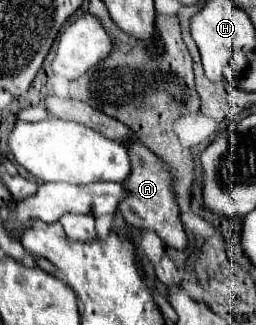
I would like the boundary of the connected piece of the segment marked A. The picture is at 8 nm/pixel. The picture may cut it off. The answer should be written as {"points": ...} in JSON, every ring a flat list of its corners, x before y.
{"points":[[131,140,125,144,131,160,131,174,125,180,125,190,127,196,119,202,117,210,123,214,127,224,141,228,141,230,153,230,159,234,159,238,175,250,183,250,187,246,187,234,183,230,181,218,179,218,179,208,173,198,173,190,169,190,169,174,165,174,165,164,157,162,141,142]]}

